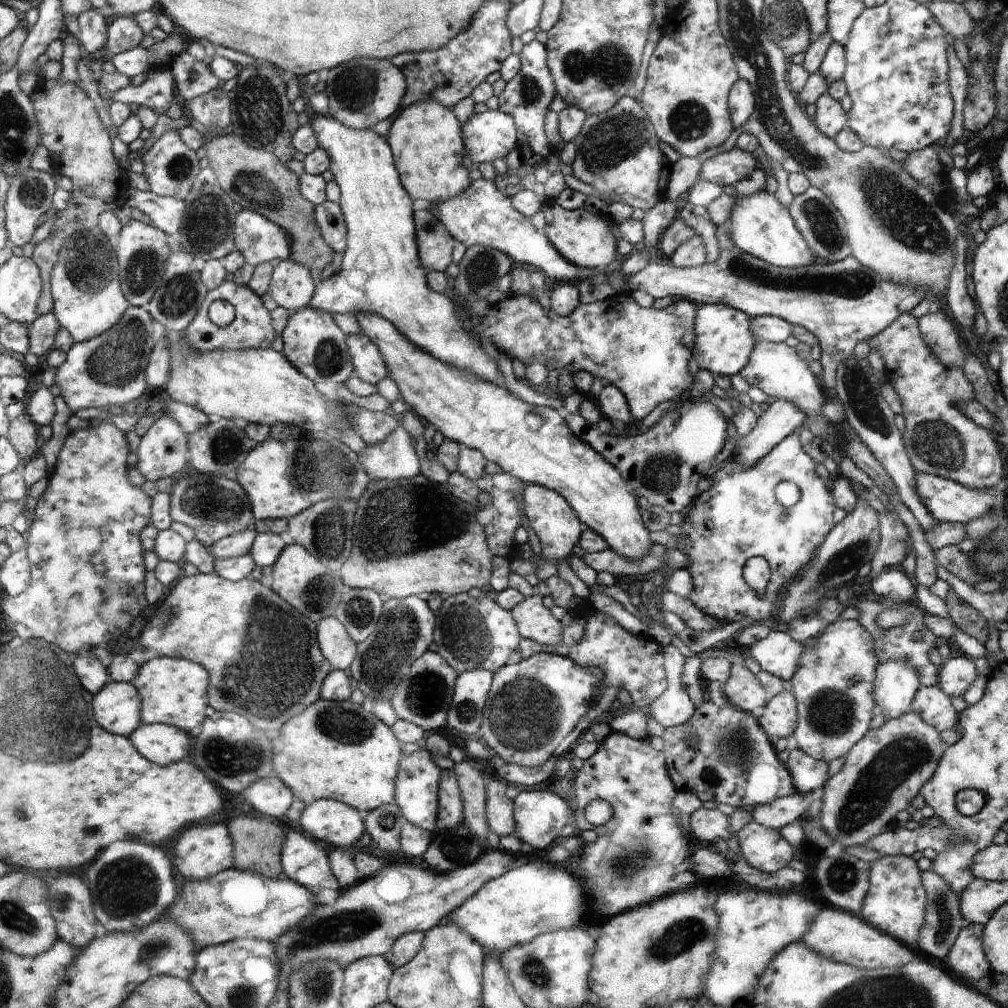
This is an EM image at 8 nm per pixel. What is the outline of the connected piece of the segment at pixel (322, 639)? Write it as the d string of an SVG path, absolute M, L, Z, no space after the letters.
M326 618L318 624L319 647L332 663L332 668L348 671L357 653L357 643L336 618Z

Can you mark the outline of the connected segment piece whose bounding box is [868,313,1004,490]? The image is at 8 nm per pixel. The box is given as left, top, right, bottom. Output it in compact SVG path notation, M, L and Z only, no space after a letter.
M910 313L900 315L890 327L884 328L878 335L869 339L868 346L882 354L888 382L894 386L902 400L902 416L906 420L904 444L915 472L944 477L974 490L990 490L992 486L996 486L1004 476L1004 462L998 452L998 446L986 428L964 416L960 410L960 402L974 398L974 388L964 376L962 368L946 368L932 349L928 348L927 341L923 339L923 333L919 329L919 319Z

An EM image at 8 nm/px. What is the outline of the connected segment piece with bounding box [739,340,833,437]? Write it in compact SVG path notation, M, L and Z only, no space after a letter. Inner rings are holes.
M755 340L755 348L751 353L750 362L739 373L749 386L759 388L767 396L796 404L806 414L808 430L814 436L824 437L829 426L833 425L822 416L822 407L828 402L828 398L825 392L822 392L818 376L813 374L808 363L796 354L794 347L790 348L786 343Z

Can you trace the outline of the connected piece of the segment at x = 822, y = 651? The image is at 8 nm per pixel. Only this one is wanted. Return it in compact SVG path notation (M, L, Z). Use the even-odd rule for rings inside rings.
M856 619L829 623L820 636L802 644L806 650L795 669L795 676L790 679L798 705L794 738L802 752L829 763L834 758L846 756L869 731L879 658L871 634Z

